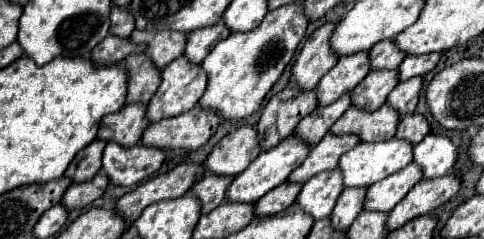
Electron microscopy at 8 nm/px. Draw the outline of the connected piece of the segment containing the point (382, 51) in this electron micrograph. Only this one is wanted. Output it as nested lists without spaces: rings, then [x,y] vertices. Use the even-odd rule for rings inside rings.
[[[395,38],[391,40],[383,40],[379,44],[375,44],[371,48],[371,56],[369,56],[369,62],[371,62],[371,68],[375,70],[381,70],[381,68],[397,68],[403,58],[407,54],[395,46]]]

